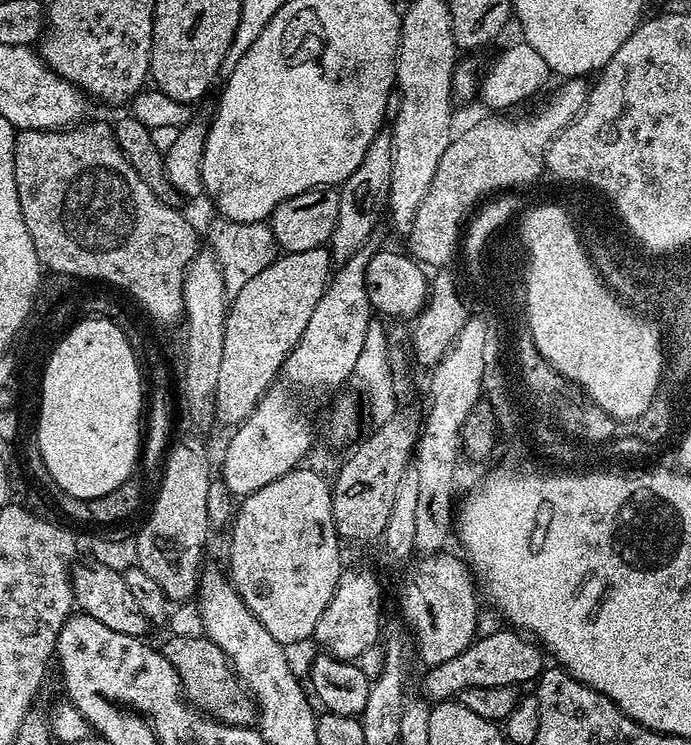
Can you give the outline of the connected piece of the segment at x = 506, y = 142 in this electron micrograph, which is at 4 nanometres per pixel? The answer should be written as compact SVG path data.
M565 79L556 89L551 89L552 97L537 112L517 120L507 120L509 117L504 114L488 114L461 136L453 135L438 162L438 170L434 170L434 182L430 182L430 190L426 190L426 198L418 206L418 214L406 233L407 251L412 259L432 270L451 265L451 260L458 256L462 229L482 198L519 189L519 184L536 180L540 171L545 171L550 142L584 109L589 87L587 79Z

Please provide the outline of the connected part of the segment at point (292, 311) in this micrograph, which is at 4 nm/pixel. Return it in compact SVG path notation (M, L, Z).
M327 247L284 252L277 255L272 264L266 266L260 274L251 278L238 295L231 297L228 317L224 323L226 334L222 340L222 363L218 369L216 420L219 423L229 426L241 424L259 406L265 392L277 383L280 368L302 338L302 330L306 330L310 323L310 317L314 315L314 306L318 306L318 298L322 298L333 272L334 261Z

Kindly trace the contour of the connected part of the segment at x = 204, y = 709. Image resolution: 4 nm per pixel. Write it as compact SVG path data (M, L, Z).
M169 635L167 639L162 645L164 657L170 662L170 666L174 666L183 695L193 709L214 720L220 720L223 724L246 728L257 723L258 709L256 701L252 699L252 693L245 688L226 654L213 640L205 635Z

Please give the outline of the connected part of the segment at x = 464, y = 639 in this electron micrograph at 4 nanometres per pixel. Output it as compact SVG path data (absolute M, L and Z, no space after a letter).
M448 550L425 555L405 574L404 585L400 588L399 615L414 637L415 651L419 659L424 659L425 665L428 666L447 662L450 658L462 654L462 650L471 646L472 641L478 636L478 588L465 561L459 555L456 556L451 556Z

